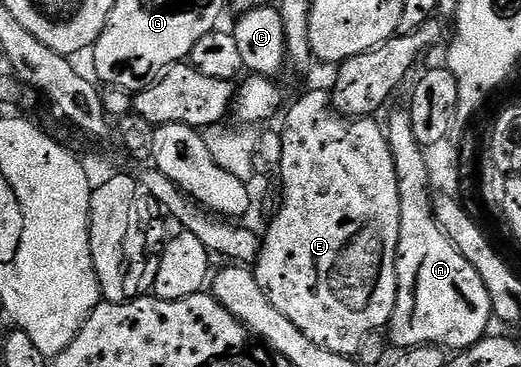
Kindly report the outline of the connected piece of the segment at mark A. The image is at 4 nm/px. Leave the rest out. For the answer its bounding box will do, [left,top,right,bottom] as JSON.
[385,108,493,351]

